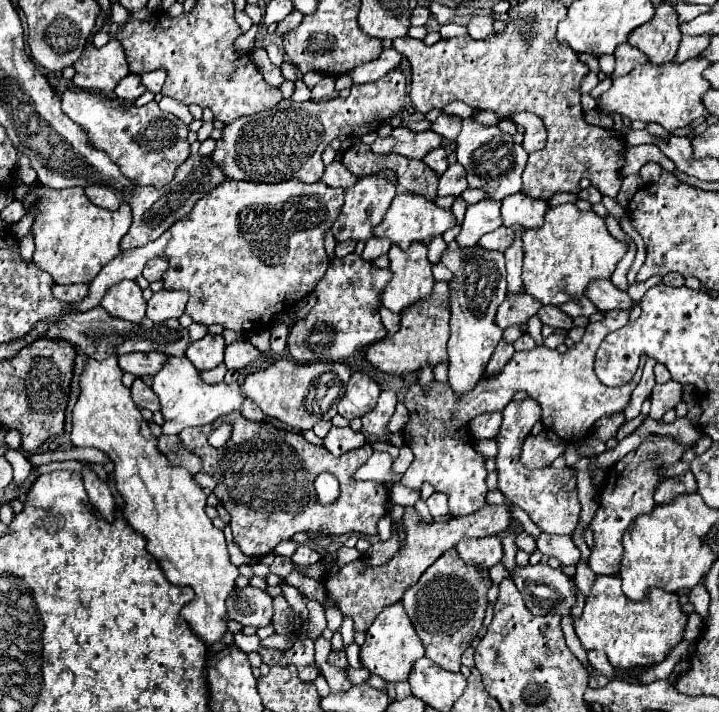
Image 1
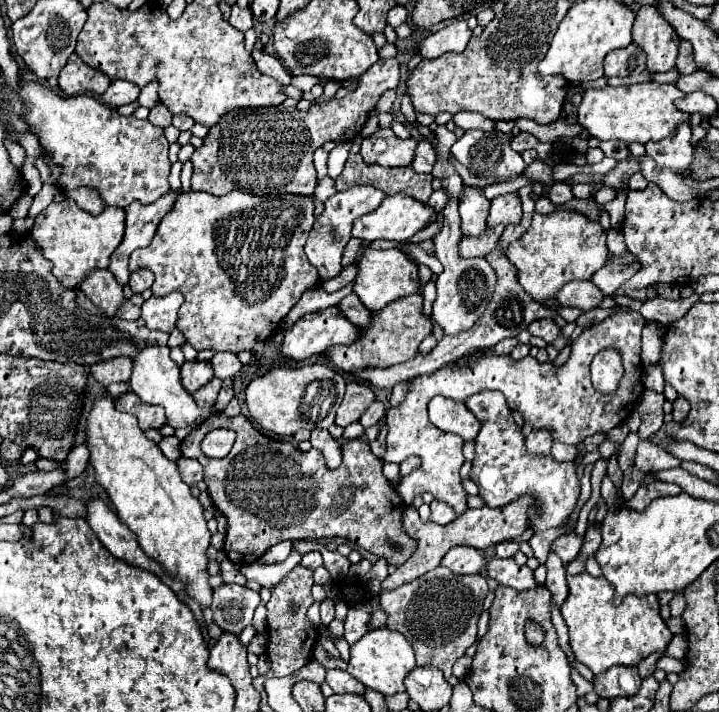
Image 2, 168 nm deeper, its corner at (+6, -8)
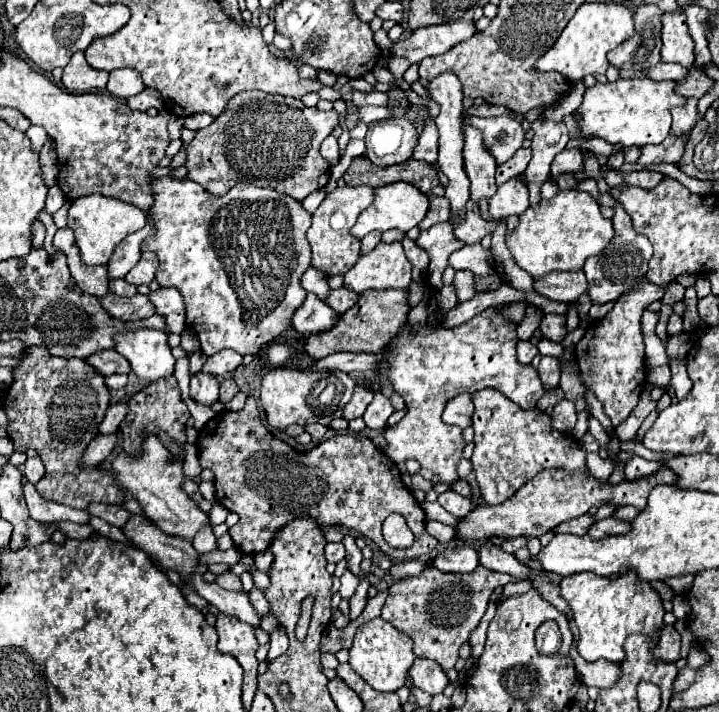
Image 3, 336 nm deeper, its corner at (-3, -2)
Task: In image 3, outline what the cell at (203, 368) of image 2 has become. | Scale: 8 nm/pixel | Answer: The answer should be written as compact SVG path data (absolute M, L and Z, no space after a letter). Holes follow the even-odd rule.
M196 373L190 381L190 397L206 407L212 407L214 401L218 401L218 379L214 375Z

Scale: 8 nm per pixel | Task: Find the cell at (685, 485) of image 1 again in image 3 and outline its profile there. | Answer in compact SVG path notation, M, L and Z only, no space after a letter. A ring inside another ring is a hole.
M662 467L662 471L656 471L654 475L648 475L646 479L624 479L618 485L610 485L608 481L598 481L590 475L590 471L576 471L566 473L560 469L546 469L538 473L534 479L530 479L526 485L522 485L510 499L506 499L502 505L478 505L458 527L458 539L462 541L488 541L490 537L540 537L542 533L554 529L556 525L570 521L574 517L580 517L588 513L590 507L600 505L612 505L614 509L622 505L634 505L636 509L646 507L646 499L650 491L656 485L672 485L676 481L674 471L668 467Z

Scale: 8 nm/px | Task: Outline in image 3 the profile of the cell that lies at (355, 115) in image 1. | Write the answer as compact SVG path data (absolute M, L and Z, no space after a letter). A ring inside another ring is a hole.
M242 91L242 103L228 103L224 113L212 121L212 125L198 129L190 145L186 145L186 169L188 179L200 183L206 191L222 197L236 183L252 183L256 187L268 187L282 191L294 199L304 199L310 193L324 189L330 179L330 163L320 155L320 143L338 125L338 113L304 107L294 97L270 95L262 91Z

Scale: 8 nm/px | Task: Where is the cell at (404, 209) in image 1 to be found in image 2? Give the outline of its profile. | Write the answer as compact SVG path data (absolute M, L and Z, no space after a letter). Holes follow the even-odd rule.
M393 195L385 197L381 207L353 223L353 237L363 241L387 239L409 241L417 231L431 223L433 209L429 205L413 201L413 197Z

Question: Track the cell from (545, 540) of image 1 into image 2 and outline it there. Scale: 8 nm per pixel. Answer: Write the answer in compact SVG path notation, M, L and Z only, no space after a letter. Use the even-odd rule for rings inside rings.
M569 533L569 535L563 535L563 537L555 539L555 541L551 543L551 551L557 553L563 563L569 563L569 561L573 561L575 555L579 553L581 543L583 543L581 537L577 537L575 533Z

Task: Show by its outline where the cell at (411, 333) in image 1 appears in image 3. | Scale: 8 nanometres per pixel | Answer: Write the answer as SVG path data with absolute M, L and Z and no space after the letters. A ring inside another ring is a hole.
M364 291L360 293L358 303L350 311L342 313L330 331L322 331L322 335L308 335L304 341L304 351L312 359L322 359L338 351L380 355L384 353L384 347L398 335L402 323L406 323L408 311L410 307L406 303L406 291Z

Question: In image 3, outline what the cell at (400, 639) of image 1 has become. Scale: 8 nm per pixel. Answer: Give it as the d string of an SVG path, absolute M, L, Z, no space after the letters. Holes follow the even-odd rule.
M376 617L364 625L358 627L354 643L350 647L350 659L348 663L352 665L352 669L376 691L396 691L400 687L404 687L406 681L406 673L410 669L410 665L414 663L414 653L412 653L412 641L408 635L404 635L402 631L398 631L396 627L392 627L390 623L386 623L382 617Z

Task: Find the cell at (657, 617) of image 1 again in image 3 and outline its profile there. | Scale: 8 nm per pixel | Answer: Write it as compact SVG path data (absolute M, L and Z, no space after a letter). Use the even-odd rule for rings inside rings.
M626 571L626 575L616 577L598 577L594 573L570 575L560 581L560 595L568 601L574 613L580 633L578 653L584 661L606 659L620 663L624 659L624 639L634 633L650 635L654 641L660 639L658 629L662 627L664 617L662 599L650 583L642 583L634 571Z

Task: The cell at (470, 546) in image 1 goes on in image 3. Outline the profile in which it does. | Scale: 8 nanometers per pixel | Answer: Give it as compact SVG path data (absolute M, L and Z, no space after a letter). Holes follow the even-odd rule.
M458 545L458 547L444 549L432 561L432 567L444 573L470 573L478 565L480 565L478 553L470 545Z

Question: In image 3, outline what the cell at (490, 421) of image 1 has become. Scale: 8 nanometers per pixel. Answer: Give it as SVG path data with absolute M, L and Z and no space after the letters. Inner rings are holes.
M462 393L462 395L448 401L448 405L442 413L442 421L448 425L456 425L456 427L464 429L464 427L472 425L472 413L474 413L472 395Z

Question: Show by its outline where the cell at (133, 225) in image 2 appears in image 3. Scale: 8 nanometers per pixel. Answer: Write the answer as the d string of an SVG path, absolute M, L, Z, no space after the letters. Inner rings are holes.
M148 223L148 225L144 225L140 231L136 231L136 233L132 233L132 235L128 235L118 247L116 247L116 251L114 251L114 255L110 257L110 261L108 261L108 275L112 277L112 279L120 279L120 277L126 277L126 273L138 263L138 259L140 259L140 243L148 237L148 235L152 235L154 233L154 229L152 229L152 225Z

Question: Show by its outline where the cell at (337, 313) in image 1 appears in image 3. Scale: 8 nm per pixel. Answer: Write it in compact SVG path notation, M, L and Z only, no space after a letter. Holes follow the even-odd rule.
M314 293L306 295L306 299L298 307L298 311L294 311L294 317L292 317L294 329L300 335L322 333L322 331L334 327L336 321L338 321L338 315L334 311L330 311L330 307L326 307L326 303L322 299L318 299Z

